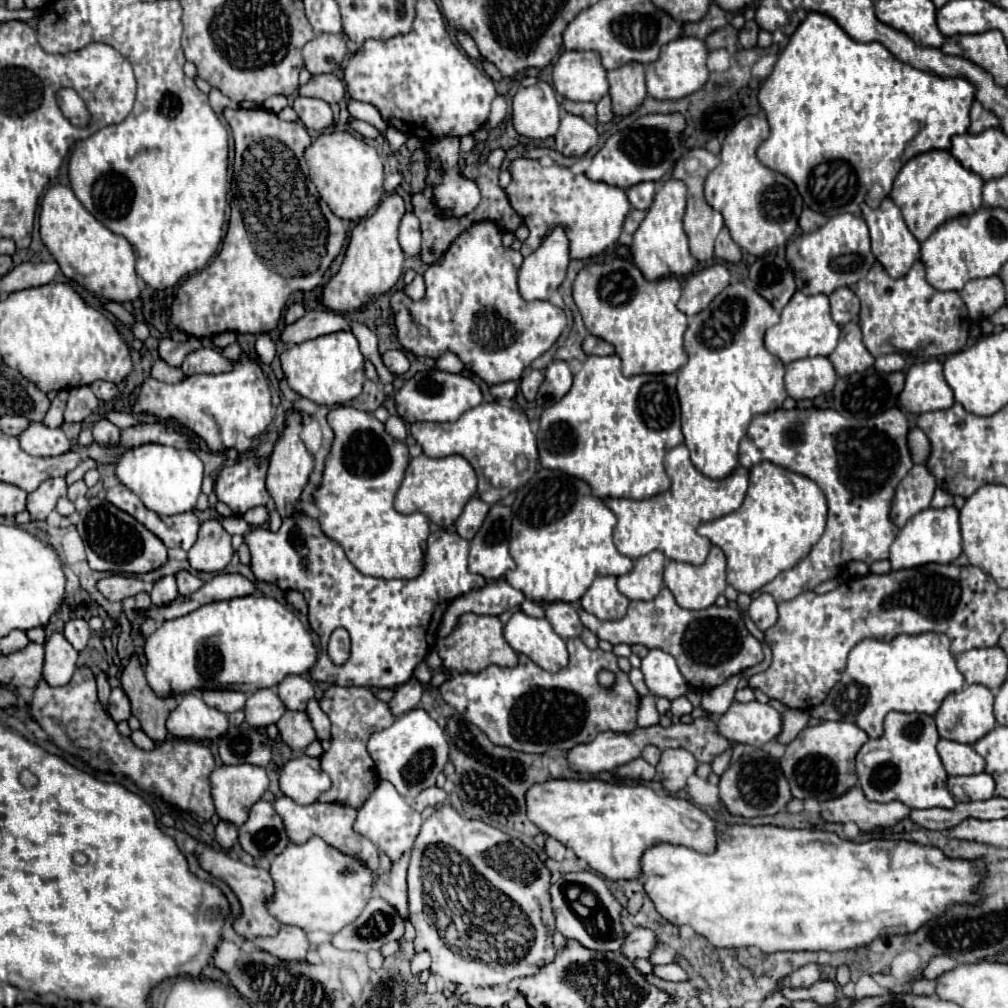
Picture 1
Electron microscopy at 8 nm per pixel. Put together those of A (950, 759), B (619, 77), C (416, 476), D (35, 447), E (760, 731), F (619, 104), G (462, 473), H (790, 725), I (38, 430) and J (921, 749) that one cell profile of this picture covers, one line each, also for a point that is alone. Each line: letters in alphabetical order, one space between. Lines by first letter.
A
B F
C G
D I
E
H
J

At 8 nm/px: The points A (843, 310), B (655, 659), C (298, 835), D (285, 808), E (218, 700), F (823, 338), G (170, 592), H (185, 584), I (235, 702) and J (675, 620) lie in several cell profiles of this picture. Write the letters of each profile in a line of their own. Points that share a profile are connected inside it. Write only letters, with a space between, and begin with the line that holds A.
A
B
C D
E I
F
G
H
J

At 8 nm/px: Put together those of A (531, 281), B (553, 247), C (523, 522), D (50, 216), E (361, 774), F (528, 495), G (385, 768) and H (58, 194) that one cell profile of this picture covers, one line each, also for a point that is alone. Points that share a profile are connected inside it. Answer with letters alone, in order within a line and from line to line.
A B
C F
D H
E
G

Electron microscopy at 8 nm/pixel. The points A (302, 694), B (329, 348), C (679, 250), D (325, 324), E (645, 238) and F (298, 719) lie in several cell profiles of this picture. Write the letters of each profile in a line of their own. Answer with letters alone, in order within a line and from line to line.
A
B
C E
D
F

